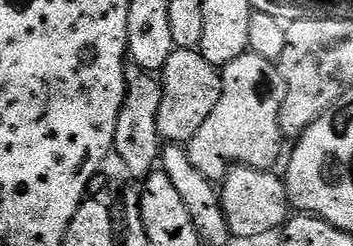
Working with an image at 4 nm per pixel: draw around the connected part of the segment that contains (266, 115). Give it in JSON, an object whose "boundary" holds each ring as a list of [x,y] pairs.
{"boundary":[[[249,52],[221,67],[222,91],[212,116],[204,120],[200,132],[185,143],[186,154],[196,170],[207,180],[221,183],[230,167],[251,166],[273,171],[282,154],[284,139],[280,128],[280,108],[284,104],[286,85],[275,63]]]}

